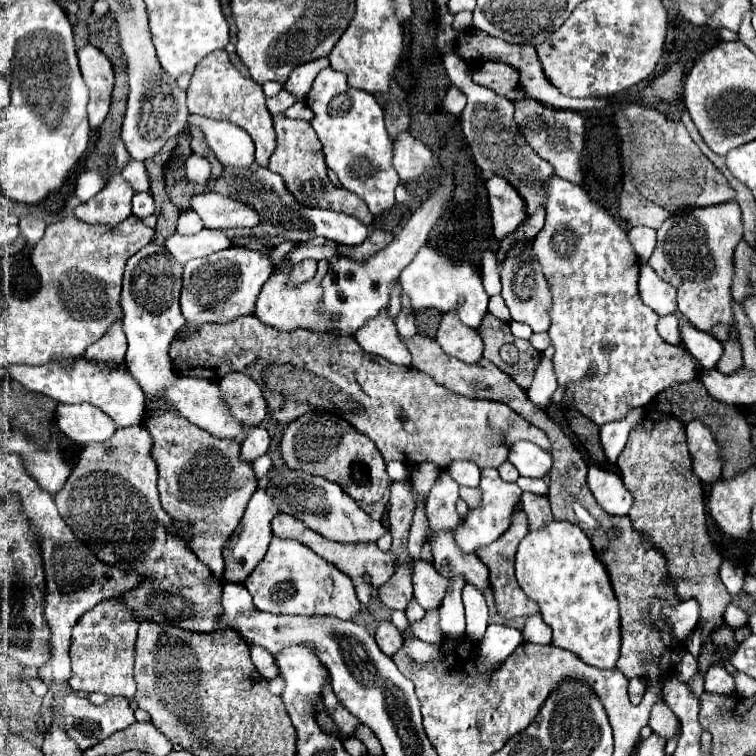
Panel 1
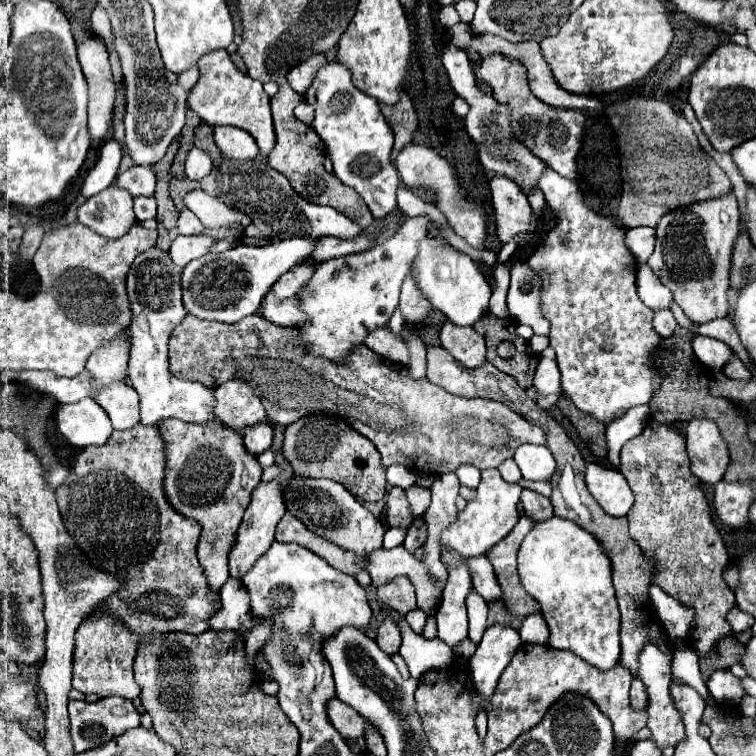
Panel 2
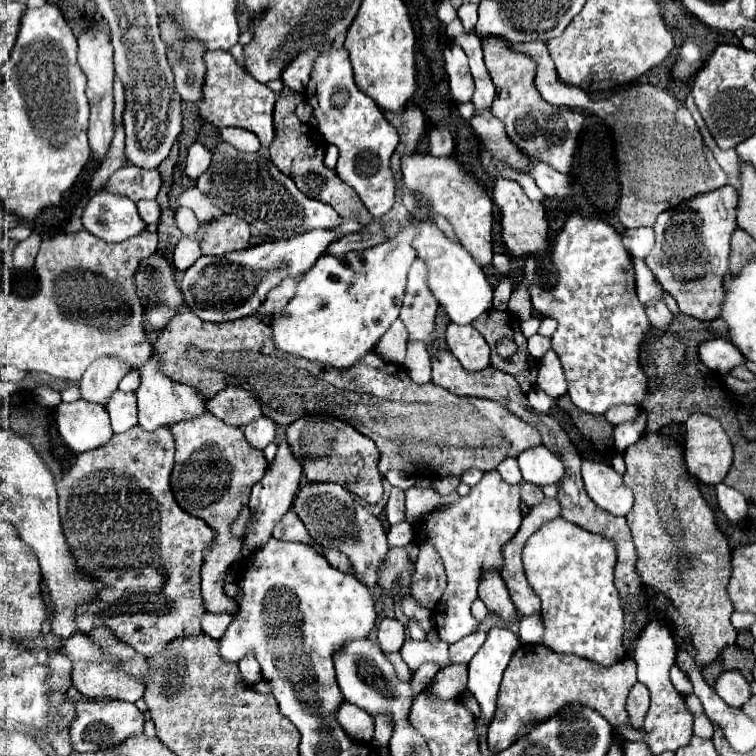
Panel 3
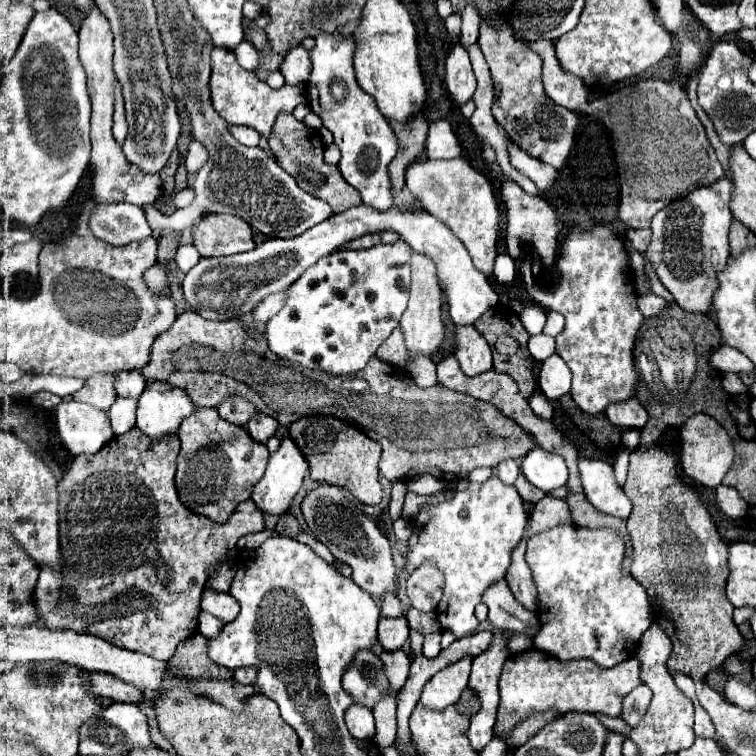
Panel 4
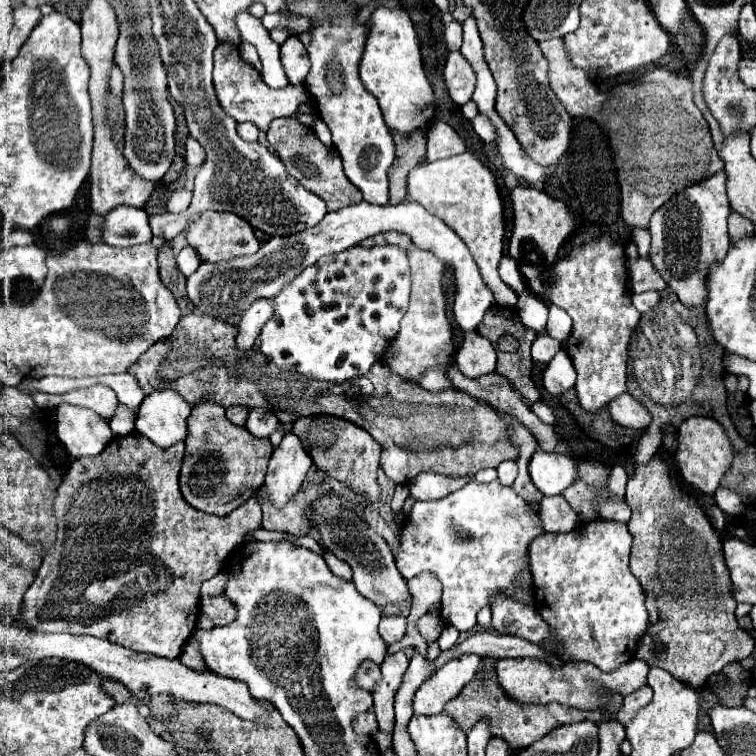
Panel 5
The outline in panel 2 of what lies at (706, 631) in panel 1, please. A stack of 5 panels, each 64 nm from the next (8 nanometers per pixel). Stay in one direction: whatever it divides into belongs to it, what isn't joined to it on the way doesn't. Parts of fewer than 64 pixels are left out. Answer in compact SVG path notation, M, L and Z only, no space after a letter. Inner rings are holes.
M666 424L644 428L640 436L624 444L620 472L636 496L634 508L626 516L630 522L630 536L640 550L654 560L652 582L680 604L694 608L694 620L686 640L700 656L706 656L722 638L732 634L726 614L734 606L734 592L724 580L728 552L712 522L708 500L700 490L700 480L690 472L684 436Z

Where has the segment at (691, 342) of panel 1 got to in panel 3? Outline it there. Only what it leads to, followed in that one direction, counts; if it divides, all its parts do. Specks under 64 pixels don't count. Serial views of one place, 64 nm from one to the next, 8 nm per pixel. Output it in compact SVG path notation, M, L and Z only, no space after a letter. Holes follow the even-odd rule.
M724 338L708 340L700 344L700 360L710 368L720 374L728 374L736 366L744 366L746 358L740 354L740 350Z

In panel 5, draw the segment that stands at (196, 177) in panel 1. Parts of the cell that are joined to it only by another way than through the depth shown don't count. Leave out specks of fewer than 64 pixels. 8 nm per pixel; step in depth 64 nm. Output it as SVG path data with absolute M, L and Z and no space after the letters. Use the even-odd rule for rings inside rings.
M188 136L184 148L186 148L186 162L188 162L188 164L192 164L192 166L200 166L200 164L204 164L204 160L206 160L206 152L204 152L204 148L202 148L192 136Z

